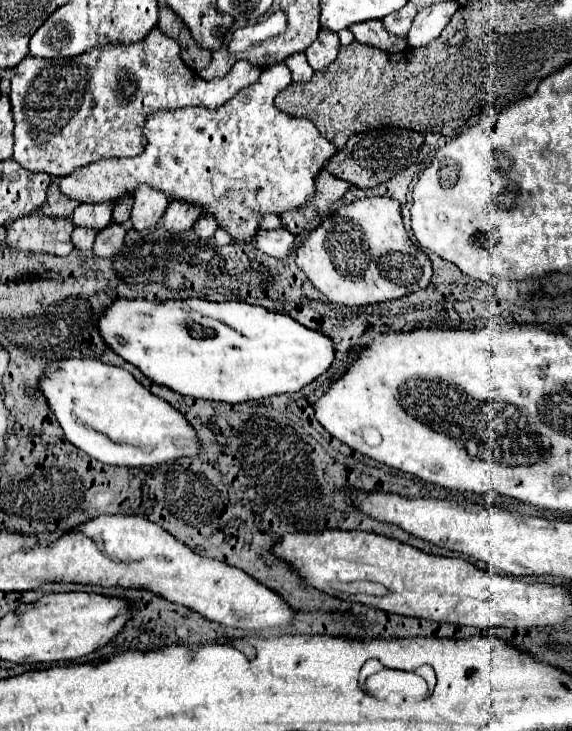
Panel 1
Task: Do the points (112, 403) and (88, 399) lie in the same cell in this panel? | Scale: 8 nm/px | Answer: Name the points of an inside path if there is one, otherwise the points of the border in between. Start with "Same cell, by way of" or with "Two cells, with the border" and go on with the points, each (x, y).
Same cell, by way of (100, 403)

